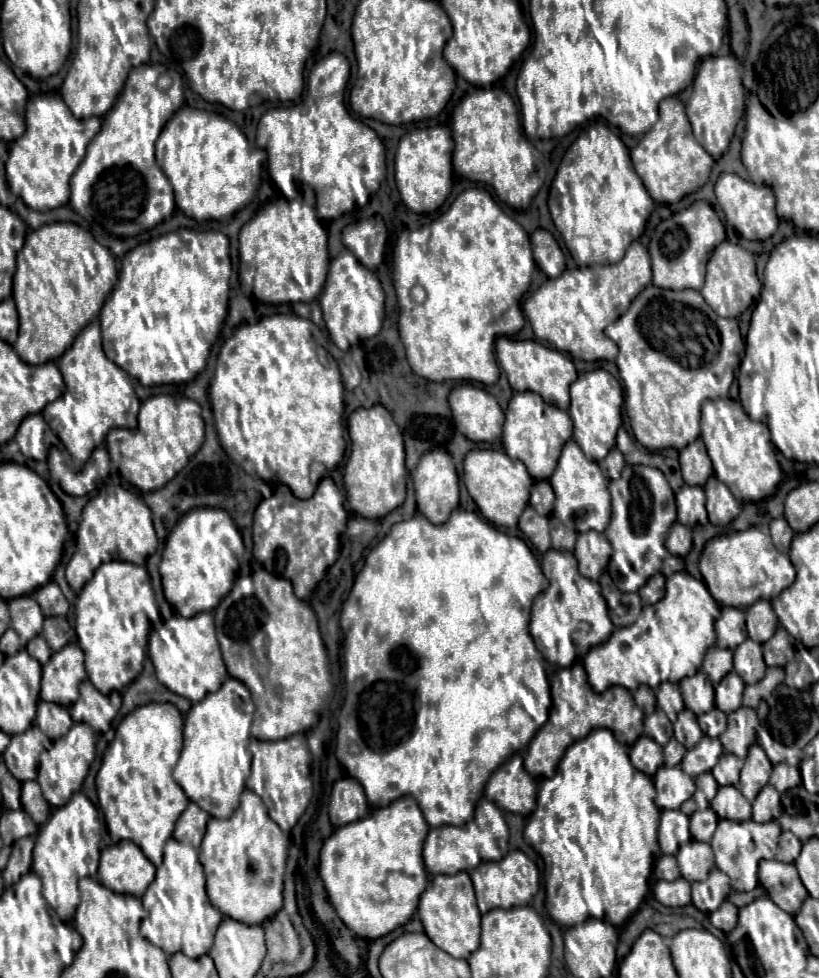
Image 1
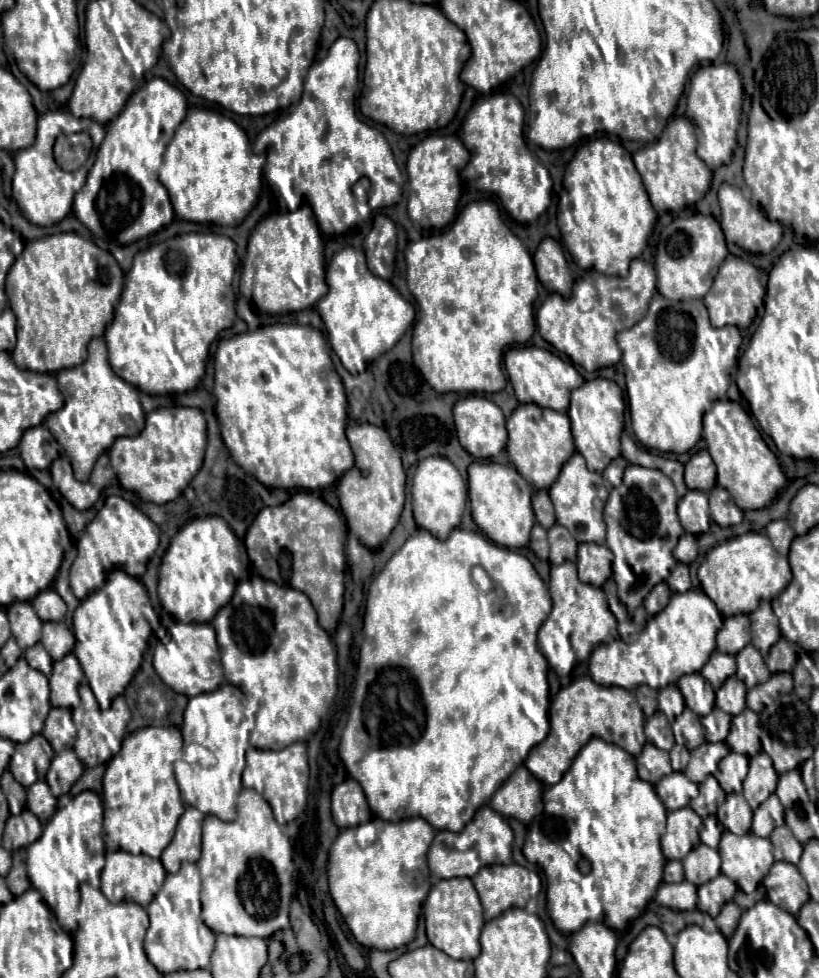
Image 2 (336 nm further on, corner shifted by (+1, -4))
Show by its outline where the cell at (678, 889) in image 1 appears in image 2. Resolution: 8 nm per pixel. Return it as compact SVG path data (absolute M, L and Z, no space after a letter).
M687 880L679 884L661 884L655 900L673 910L695 910L697 904L697 886Z

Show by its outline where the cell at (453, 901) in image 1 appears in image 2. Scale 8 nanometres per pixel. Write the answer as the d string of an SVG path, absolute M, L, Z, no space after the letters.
M453 878L453 880L439 880L423 906L423 916L427 924L427 938L429 942L449 954L455 960L475 960L481 952L479 934L485 924L483 908L479 896L475 894L473 882L469 878Z

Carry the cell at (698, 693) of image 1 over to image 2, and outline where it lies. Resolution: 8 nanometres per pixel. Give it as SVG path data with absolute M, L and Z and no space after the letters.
M701 674L681 676L677 682L685 704L699 716L707 716L715 706L715 692Z

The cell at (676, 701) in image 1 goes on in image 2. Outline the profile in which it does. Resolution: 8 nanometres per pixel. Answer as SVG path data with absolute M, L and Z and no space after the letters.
M669 684L659 690L659 710L667 716L669 722L673 722L685 708L683 696L675 684Z

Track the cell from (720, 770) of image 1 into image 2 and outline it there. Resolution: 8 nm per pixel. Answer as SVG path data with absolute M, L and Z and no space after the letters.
M729 752L725 756L725 760L721 760L721 764L715 772L715 778L727 794L731 794L731 792L741 794L741 784L747 776L747 770L749 770L749 758L741 756L737 752Z

